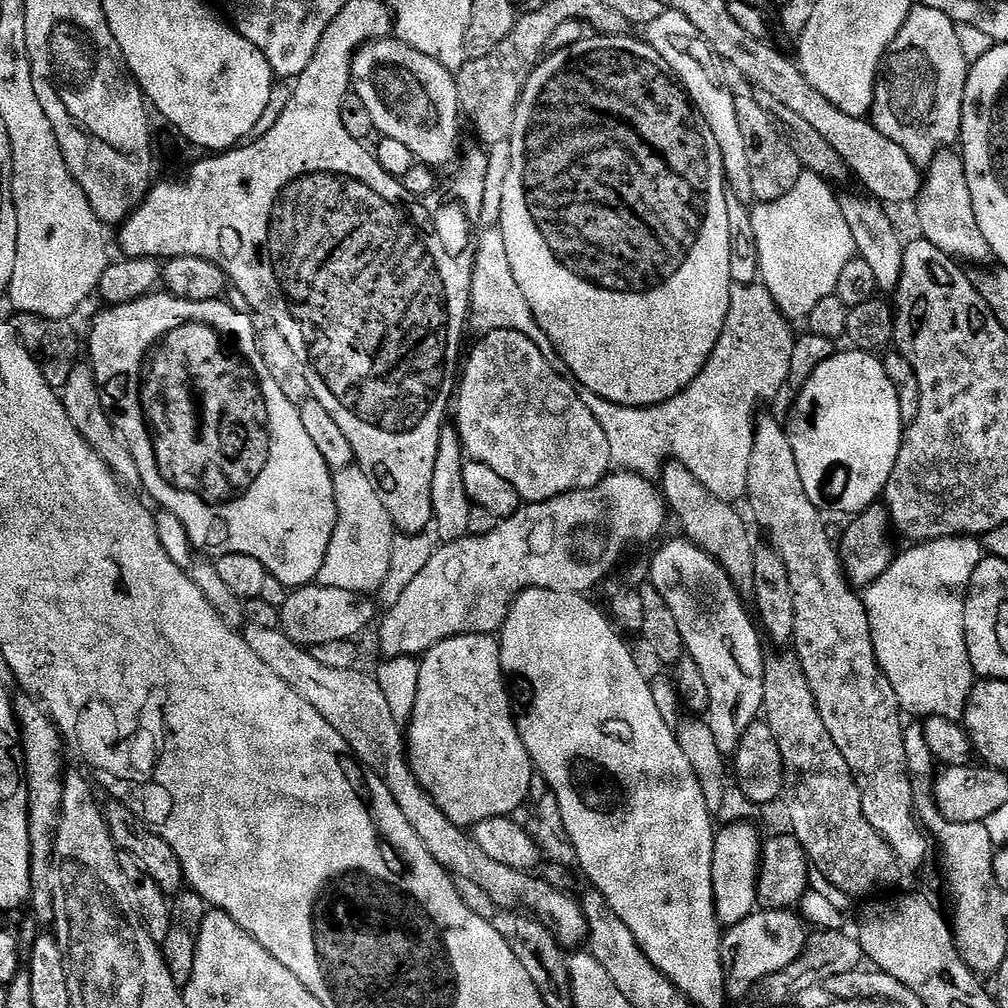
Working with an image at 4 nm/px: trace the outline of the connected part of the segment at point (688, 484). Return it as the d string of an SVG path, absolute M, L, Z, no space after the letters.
M669 461L660 469L658 484L668 501L671 515L680 519L683 539L697 544L710 558L718 561L740 595L751 597L754 590L754 543L748 537L743 518L732 509L735 507L729 501L710 494L710 490L706 490L706 486L686 470L686 466L676 461Z

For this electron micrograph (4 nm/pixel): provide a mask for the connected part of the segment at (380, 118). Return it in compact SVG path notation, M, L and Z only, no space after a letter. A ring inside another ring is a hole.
M381 38L379 40L372 40L368 44L362 45L356 51L355 56L352 57L352 86L351 91L355 93L358 98L362 98L363 105L370 112L373 119L373 126L375 131L383 138L394 138L394 142L402 142L402 146L406 146L410 150L410 154L421 164L427 165L433 170L444 168L447 164L457 163L458 153L461 151L462 143L460 144L460 120L462 124L462 113L460 110L460 99L458 98L458 90L456 89L456 78L453 73L449 72L447 68L443 68L438 62L434 62L434 58L430 58L426 54L422 54L401 43L395 38Z

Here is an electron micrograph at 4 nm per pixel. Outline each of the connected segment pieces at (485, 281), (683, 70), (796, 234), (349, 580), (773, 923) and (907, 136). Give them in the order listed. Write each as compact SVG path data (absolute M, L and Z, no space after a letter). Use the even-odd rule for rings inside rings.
M484 230L474 244L476 265L472 268L472 285L468 299L468 324L476 334L493 332L494 330L518 330L518 334L526 334L534 346L542 353L542 358L550 362L550 370L559 376L565 375L564 359L556 352L550 338L538 326L522 290L518 290L518 282L514 282L514 274L510 270L510 258L506 258L506 242L498 230Z
M665 10L658 18L654 18L654 22L646 26L646 32L648 45L662 54L666 66L670 66L670 70L688 93L692 105L699 110L702 118L706 118L706 126L710 126L710 134L714 134L714 142L718 142L718 150L722 150L727 187L732 189L743 204L751 205L750 162L746 159L746 142L742 139L742 130L738 127L736 96L724 85L724 80L716 69L716 51L712 49L710 42L706 42L698 26L690 22L690 18L671 10Z
M801 171L798 182L787 194L769 204L757 203L751 216L760 263L759 279L770 290L785 319L807 321L810 310L822 298L836 295L838 278L846 262L857 259L837 189L818 174Z
M358 467L335 469L334 498L336 499L336 525L330 538L330 546L326 550L326 562L322 562L319 583L338 590L363 592L365 594L379 593L382 582L386 582L386 570L390 570L390 546L394 529L390 514L386 514L386 506L378 498L378 490L370 483L370 478L362 474Z
M766 908L751 912L745 920L727 929L722 936L724 953L724 986L729 997L744 996L762 978L778 970L786 970L802 954L804 943L810 935L804 920L795 911L783 908Z
M913 7L902 30L898 30L898 38L890 42L888 52L880 64L880 73L876 76L874 102L870 113L872 124L882 130L882 134L886 134L890 142L902 146L902 150L910 154L910 162L914 162L921 170L927 169L939 152L951 149L960 139L964 91L970 65L966 54L962 54L956 26L953 20L942 14L942 10Z

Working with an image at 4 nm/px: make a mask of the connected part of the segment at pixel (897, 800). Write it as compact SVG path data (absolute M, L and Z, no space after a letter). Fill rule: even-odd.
M764 415L756 417L754 450L750 454L750 470L746 473L746 504L752 507L757 526L768 535L767 543L786 566L786 575L790 578L790 594L794 594L794 655L800 661L806 682L810 684L810 694L814 696L826 734L830 734L834 746L838 746L842 758L846 758L846 766L856 780L866 822L870 822L870 826L887 842L905 869L920 868L928 856L930 840L914 810L912 779L906 766L906 724L900 721L900 703L894 694L894 686L890 686L890 678L886 678L878 666L864 601L842 571L837 549L833 541L832 544L828 541L828 532L820 521L821 509L810 502L810 494L806 494L806 486L802 486L802 474L798 474L798 461L790 446L788 429L774 417Z

